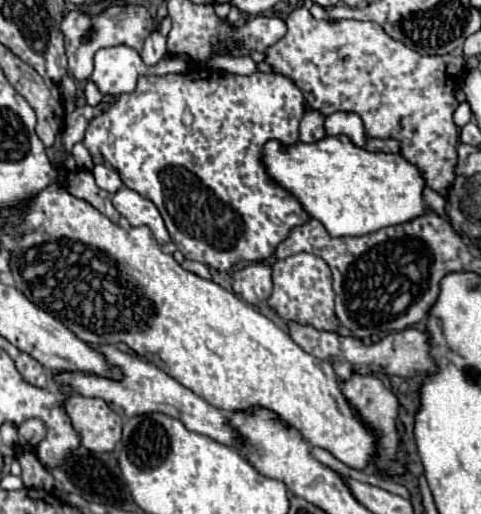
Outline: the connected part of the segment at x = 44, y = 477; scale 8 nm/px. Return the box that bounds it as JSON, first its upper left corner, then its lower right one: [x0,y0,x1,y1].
[16,449,54,491]

